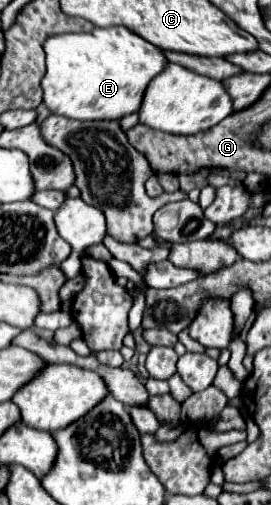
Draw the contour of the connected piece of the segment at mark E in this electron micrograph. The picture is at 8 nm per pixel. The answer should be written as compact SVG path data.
M94 28L88 34L56 34L44 42L46 74L42 78L44 104L52 114L72 120L120 120L126 114L138 112L146 86L158 76L164 66L164 54L150 42L134 36L128 28Z

